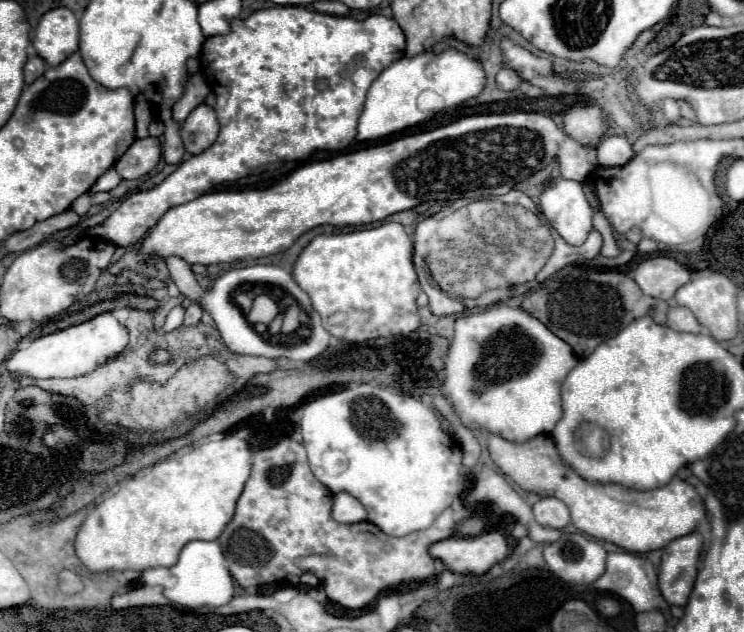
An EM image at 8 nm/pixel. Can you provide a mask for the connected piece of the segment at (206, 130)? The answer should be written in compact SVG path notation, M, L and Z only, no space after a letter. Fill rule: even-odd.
M199 105L197 109L193 109L193 113L185 119L185 125L181 127L183 145L191 155L209 149L209 145L213 145L213 141L217 139L217 133L219 121L215 117L213 107L209 105Z

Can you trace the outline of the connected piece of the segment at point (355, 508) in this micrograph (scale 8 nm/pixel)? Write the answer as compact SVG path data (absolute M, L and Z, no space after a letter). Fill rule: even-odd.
M349 493L333 494L333 519L342 524L354 524L361 521L369 521L369 513L365 513L365 507L351 497Z

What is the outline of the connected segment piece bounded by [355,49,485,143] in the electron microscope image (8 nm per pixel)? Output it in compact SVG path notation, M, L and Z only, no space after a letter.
M447 49L441 55L425 51L415 57L397 59L369 87L365 109L359 117L355 141L377 141L381 137L423 123L435 113L449 111L459 103L479 95L483 85L485 73L479 67L479 63L453 49Z

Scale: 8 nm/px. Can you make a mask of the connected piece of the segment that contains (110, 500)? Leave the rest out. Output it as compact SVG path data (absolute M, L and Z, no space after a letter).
M231 435L223 439L203 441L201 445L185 447L173 453L169 459L155 463L145 469L143 475L133 475L117 485L97 501L85 521L79 527L75 539L75 551L79 561L91 571L145 571L151 567L173 567L177 563L179 551L185 543L193 539L213 541L221 535L225 525L231 521L235 503L243 491L243 485L251 471L251 451L247 441L235 439Z

